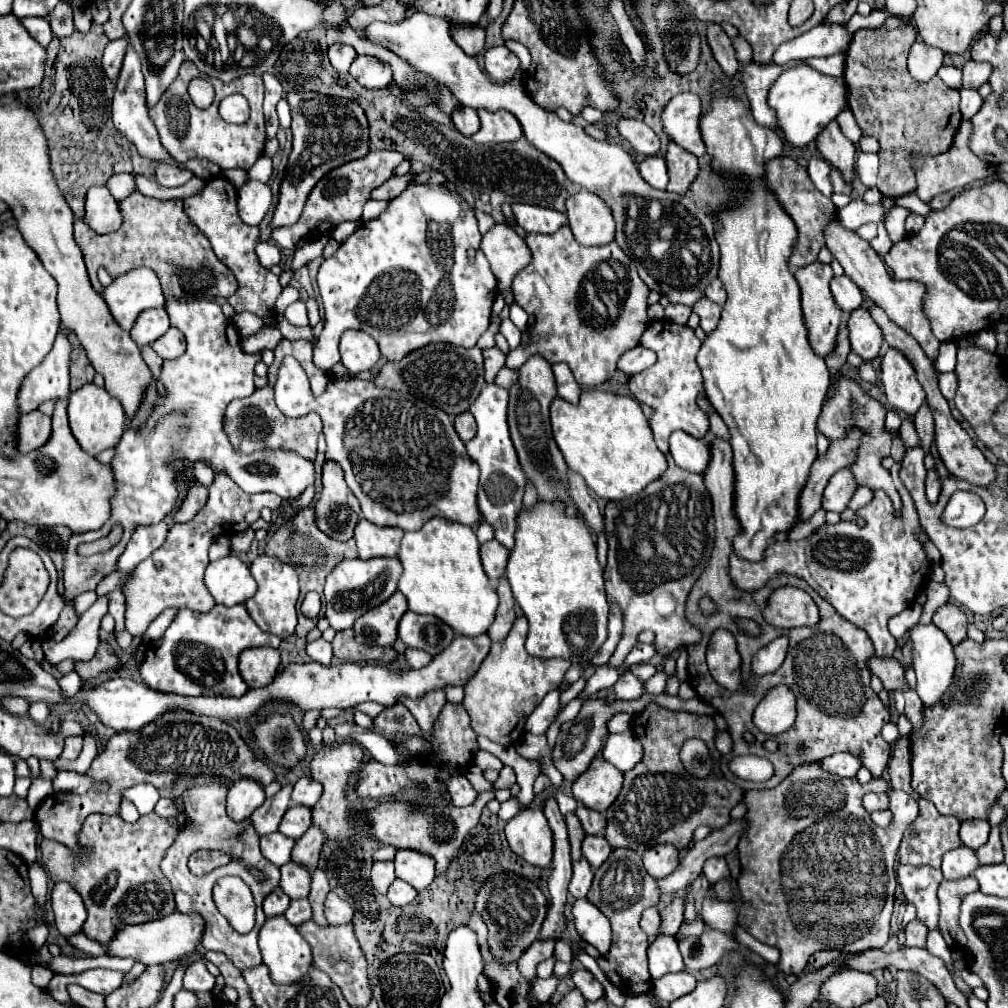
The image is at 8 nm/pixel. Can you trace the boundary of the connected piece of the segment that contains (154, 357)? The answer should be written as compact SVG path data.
M144 346L144 352L142 352L142 358L146 360L146 364L150 366L154 378L158 378L160 374L160 366L162 366L162 358L158 358L158 354L150 348L150 346Z

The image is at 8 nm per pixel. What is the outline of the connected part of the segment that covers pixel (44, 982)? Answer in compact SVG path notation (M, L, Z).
M34 966L32 968L32 982L36 986L40 986L40 988L46 988L52 976L54 976L54 972L50 968L46 968L46 966Z

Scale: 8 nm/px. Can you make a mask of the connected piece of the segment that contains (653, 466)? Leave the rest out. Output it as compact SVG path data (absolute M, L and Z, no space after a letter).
M552 364L552 372L556 378L556 390L560 398L554 398L550 406L550 422L552 422L552 436L568 464L568 468L578 470L582 478L586 480L588 488L592 488L600 498L604 500L622 500L628 496L638 494L644 490L650 482L654 482L664 470L666 470L666 458L664 454L656 448L654 438L650 434L650 424L640 408L638 402L634 402L632 396L620 396L612 392L604 392L598 388L584 388L580 394L580 386L576 384L574 376L570 374L570 368L566 364Z

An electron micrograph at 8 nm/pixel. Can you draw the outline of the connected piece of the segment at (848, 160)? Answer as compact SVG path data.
M836 120L830 122L830 126L826 126L826 128L818 134L818 138L816 138L816 148L818 148L818 152L822 154L822 158L824 158L828 164L836 166L836 168L844 174L844 178L846 178L848 182L852 180L852 176L854 176L856 146L854 146L854 142L850 142L850 140L842 134L842 130L840 130L840 126L838 126Z

